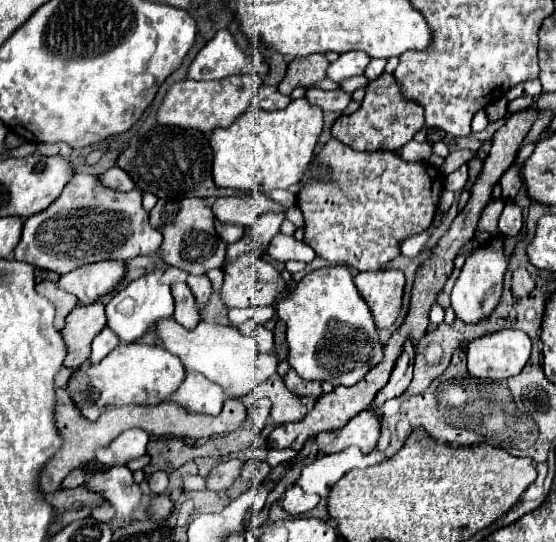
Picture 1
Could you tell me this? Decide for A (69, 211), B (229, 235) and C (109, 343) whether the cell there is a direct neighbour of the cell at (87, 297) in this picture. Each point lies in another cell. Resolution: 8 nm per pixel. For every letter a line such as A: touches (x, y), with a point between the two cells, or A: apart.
A: touches (93, 262)
B: apart
C: apart

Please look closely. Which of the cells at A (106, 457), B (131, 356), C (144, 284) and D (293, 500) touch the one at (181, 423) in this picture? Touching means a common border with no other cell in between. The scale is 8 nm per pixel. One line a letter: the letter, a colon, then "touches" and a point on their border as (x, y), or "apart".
A: touches (118, 435)
B: touches (107, 407)
C: apart
D: apart

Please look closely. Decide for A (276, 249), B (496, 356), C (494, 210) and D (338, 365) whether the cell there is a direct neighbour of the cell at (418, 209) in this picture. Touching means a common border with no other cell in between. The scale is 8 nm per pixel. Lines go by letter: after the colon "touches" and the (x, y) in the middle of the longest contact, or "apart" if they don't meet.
A: touches (310, 246)
B: apart
C: apart
D: touches (343, 265)

